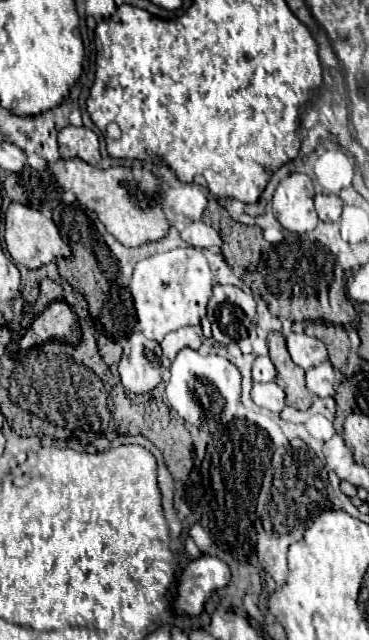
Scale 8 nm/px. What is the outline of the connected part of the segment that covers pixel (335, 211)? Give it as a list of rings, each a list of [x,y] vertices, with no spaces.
[[[317,194],[315,208],[323,222],[337,222],[341,216],[341,210],[343,210],[343,202],[335,194]]]

